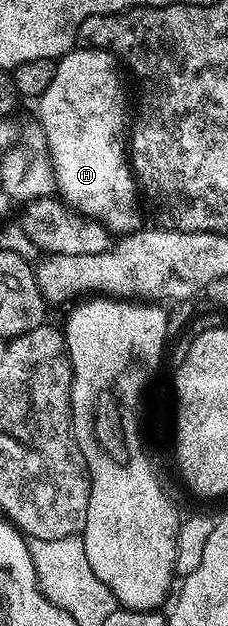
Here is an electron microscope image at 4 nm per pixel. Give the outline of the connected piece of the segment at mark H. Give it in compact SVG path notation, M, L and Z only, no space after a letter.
M97 46L75 47L57 61L56 78L52 78L52 86L48 86L48 90L37 97L36 119L46 135L56 192L62 203L77 215L101 224L111 233L129 234L139 231L143 224L142 216L138 213L140 188L128 155L126 88L122 85L121 71L120 61L113 52Z

